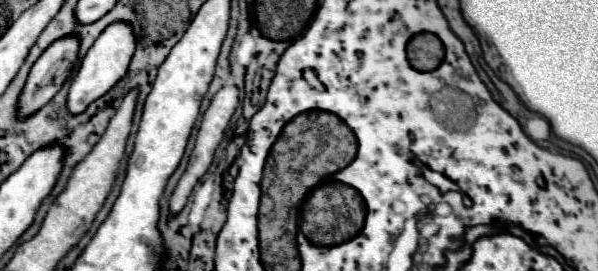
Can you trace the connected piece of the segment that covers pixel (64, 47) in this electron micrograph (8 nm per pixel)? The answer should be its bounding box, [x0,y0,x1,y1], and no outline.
[17,37,79,119]

